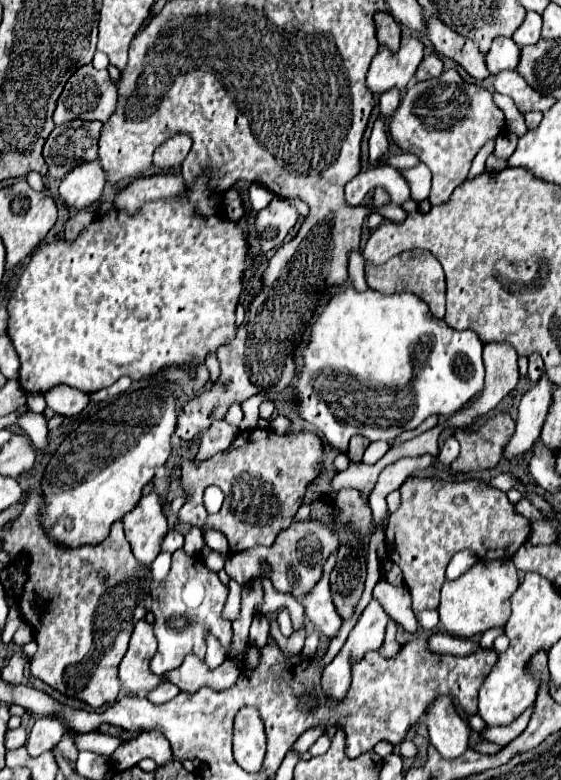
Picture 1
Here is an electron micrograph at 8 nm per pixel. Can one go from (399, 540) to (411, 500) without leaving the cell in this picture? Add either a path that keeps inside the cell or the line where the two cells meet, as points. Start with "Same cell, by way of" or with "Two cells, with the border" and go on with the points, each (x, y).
Same cell, by way of (405, 520)

